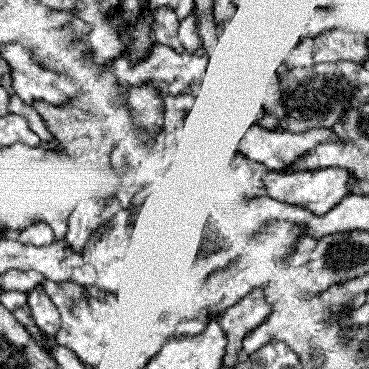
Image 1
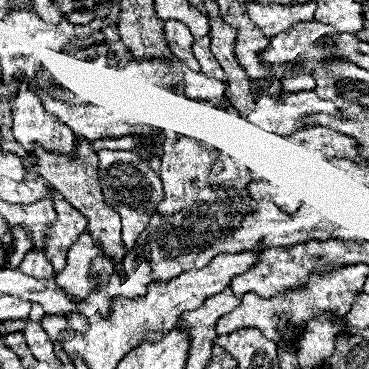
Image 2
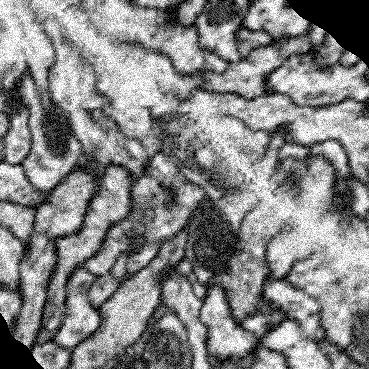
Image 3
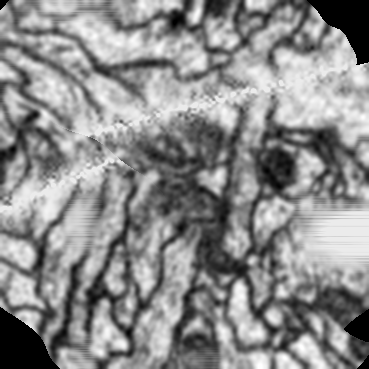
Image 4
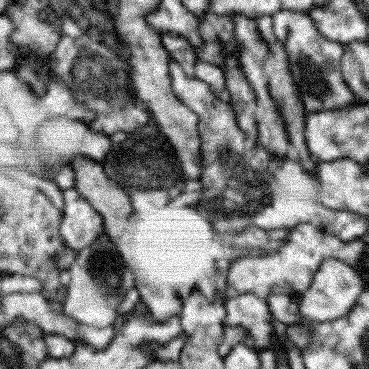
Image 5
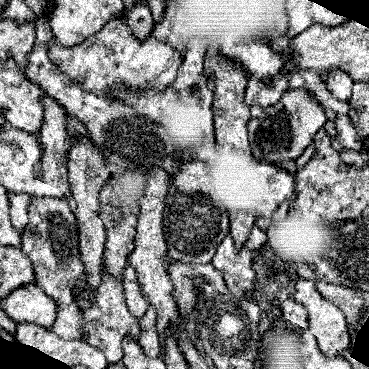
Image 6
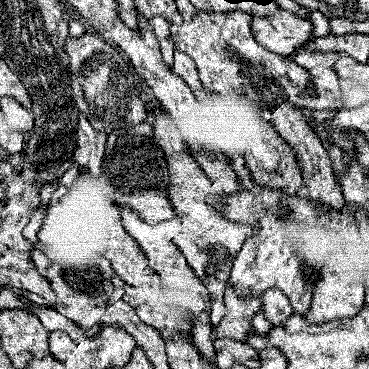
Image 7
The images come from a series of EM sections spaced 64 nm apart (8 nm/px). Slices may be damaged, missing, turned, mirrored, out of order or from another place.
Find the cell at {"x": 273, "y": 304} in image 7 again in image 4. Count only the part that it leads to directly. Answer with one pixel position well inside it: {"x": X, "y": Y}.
{"x": 197, "y": 2}

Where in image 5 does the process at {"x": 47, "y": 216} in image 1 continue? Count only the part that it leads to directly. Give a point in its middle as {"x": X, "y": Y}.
{"x": 83, "y": 224}

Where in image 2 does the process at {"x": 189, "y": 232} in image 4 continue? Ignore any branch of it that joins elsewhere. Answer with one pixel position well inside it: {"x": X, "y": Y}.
{"x": 142, "y": 31}

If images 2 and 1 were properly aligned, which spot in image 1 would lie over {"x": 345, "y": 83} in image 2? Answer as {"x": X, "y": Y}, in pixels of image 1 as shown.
{"x": 362, "y": 119}

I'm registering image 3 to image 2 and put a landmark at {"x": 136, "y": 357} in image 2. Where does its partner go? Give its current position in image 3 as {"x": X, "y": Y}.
{"x": 305, "y": 101}

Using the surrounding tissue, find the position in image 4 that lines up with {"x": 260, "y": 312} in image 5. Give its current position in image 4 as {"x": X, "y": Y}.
{"x": 212, "y": 27}

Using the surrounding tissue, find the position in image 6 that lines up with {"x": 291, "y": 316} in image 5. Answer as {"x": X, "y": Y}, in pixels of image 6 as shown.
{"x": 135, "y": 2}

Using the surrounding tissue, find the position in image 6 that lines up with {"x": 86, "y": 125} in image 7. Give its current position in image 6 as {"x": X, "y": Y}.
{"x": 228, "y": 279}

